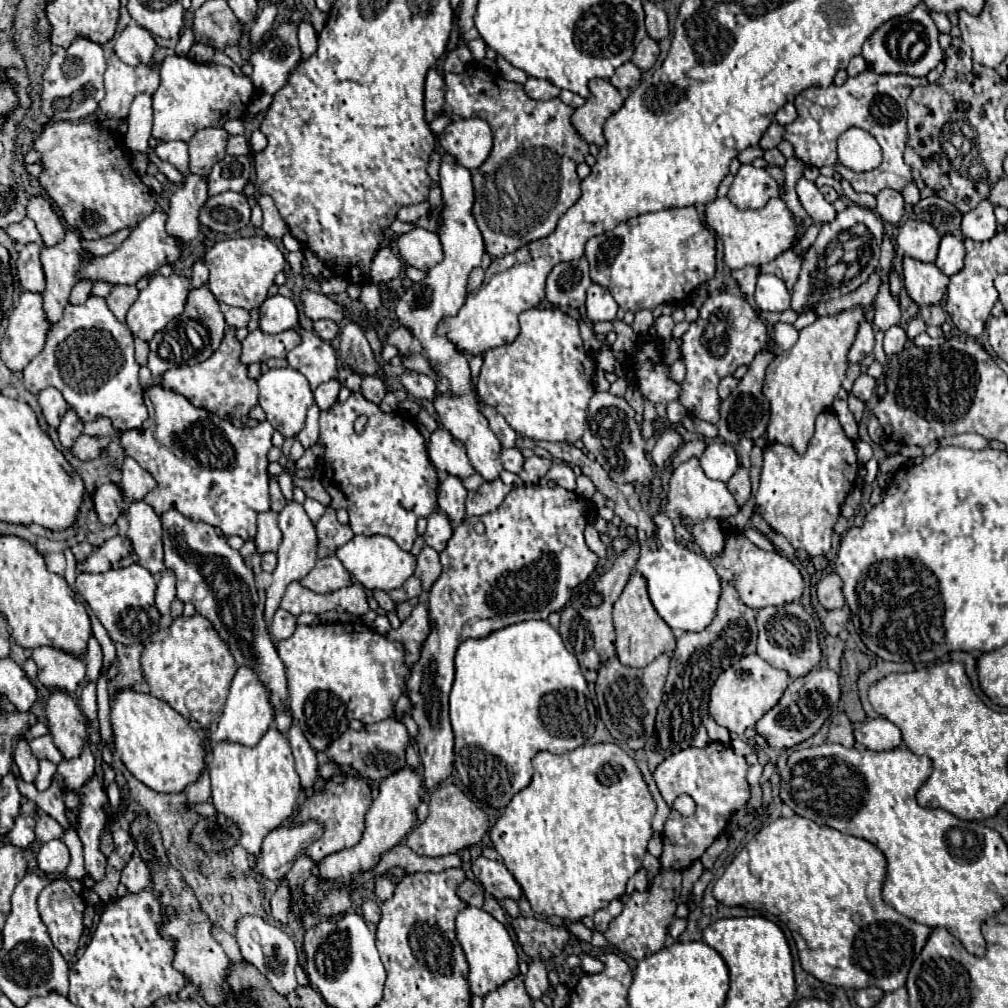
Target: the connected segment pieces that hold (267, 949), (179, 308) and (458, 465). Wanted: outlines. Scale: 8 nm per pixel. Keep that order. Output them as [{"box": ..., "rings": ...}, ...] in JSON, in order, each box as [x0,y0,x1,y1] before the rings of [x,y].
[{"box":[236,915,298,995],"rings":[[[246,915],[246,917],[238,919],[238,923],[236,923],[236,941],[242,951],[242,957],[248,963],[252,963],[280,995],[288,995],[290,991],[294,991],[298,987],[296,975],[294,975],[294,967],[298,963],[296,947],[292,943],[292,939],[284,931],[280,931],[276,925],[264,921],[262,917]]]},{"box":[126,273,190,341],"rings":[[[172,273],[170,277],[156,275],[156,277],[150,281],[150,285],[140,291],[138,299],[136,299],[134,305],[130,307],[128,317],[126,317],[128,329],[130,329],[134,335],[142,337],[144,341],[150,341],[156,331],[162,331],[176,315],[180,315],[180,313],[184,311],[184,303],[186,303],[188,291],[190,291],[190,279],[188,279],[188,277],[178,275],[178,273]]]},{"box":[428,429,474,479],"rings":[[[436,429],[430,435],[428,453],[430,453],[430,461],[438,471],[446,471],[460,479],[470,477],[474,473],[474,467],[470,465],[464,445],[456,441],[446,429]]]}]

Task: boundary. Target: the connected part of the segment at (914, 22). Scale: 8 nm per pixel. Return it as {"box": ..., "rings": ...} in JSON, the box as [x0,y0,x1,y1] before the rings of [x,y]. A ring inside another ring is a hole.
{"box":[862,3,944,77],"rings":[[[922,3],[916,5],[912,13],[894,17],[876,29],[866,39],[862,55],[868,67],[876,73],[904,73],[912,77],[926,77],[944,59],[944,53],[938,45],[938,29]]]}

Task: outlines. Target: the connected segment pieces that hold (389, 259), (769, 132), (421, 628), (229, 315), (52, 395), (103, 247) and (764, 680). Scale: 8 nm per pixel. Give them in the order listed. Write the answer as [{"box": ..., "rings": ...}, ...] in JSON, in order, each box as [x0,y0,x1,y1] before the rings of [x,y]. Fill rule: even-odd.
[{"box":[370,247,402,283],"rings":[[[382,247],[376,255],[376,259],[372,261],[372,269],[370,269],[370,283],[382,283],[382,281],[392,281],[394,277],[398,277],[402,273],[402,259],[390,251],[388,247]]]},{"box":[760,121,784,149],"rings":[[[776,121],[766,129],[766,133],[764,133],[764,137],[760,139],[760,149],[774,149],[774,147],[778,147],[778,143],[782,141],[782,131],[784,131],[784,127],[780,127]]]},{"box":[388,597,430,665],"rings":[[[422,597],[424,601],[420,601],[412,615],[402,623],[400,629],[392,629],[388,633],[388,639],[400,641],[406,649],[406,663],[412,665],[416,663],[416,659],[420,659],[420,647],[424,643],[424,639],[428,637],[430,631],[430,619],[428,619],[428,601],[426,597]]]},{"box":[220,303,250,329],"rings":[[[220,303],[220,311],[222,311],[228,327],[236,327],[236,329],[238,329],[238,327],[246,327],[248,321],[250,321],[248,311],[242,309],[242,307],[230,307],[230,305],[226,305],[226,303]]]},{"box":[38,387,68,427],"rings":[[[46,387],[44,391],[38,393],[38,403],[42,407],[42,413],[44,413],[46,423],[52,425],[52,427],[58,427],[60,419],[68,411],[68,403],[60,395],[60,391],[56,391],[54,387]]]},{"box":[82,227,134,257],"rings":[[[126,227],[124,231],[116,231],[116,235],[110,235],[110,237],[98,239],[98,241],[86,241],[86,239],[82,239],[82,249],[86,249],[88,253],[92,253],[94,257],[108,255],[108,253],[112,253],[114,249],[118,249],[120,243],[124,243],[124,239],[130,235],[132,229],[134,229],[134,227]]]},{"box":[708,655,790,735],"rings":[[[758,655],[742,657],[736,665],[732,665],[716,679],[710,691],[710,703],[708,703],[710,715],[718,725],[726,727],[730,733],[744,735],[748,727],[754,727],[756,721],[760,721],[762,715],[780,701],[788,683],[790,683],[790,677],[786,671],[768,665]]]}]

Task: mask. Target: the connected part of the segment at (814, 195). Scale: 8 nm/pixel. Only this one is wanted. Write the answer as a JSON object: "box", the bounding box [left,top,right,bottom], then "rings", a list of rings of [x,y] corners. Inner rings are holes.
{"box":[796,177,836,223],"rings":[[[802,177],[796,185],[796,193],[798,193],[802,207],[814,219],[814,223],[828,223],[836,217],[836,209],[820,195],[818,187],[812,181]]]}

